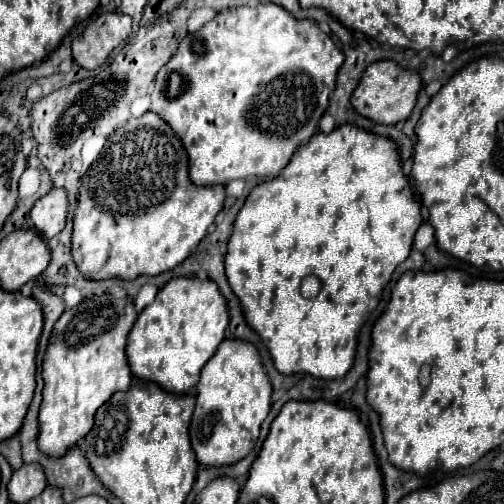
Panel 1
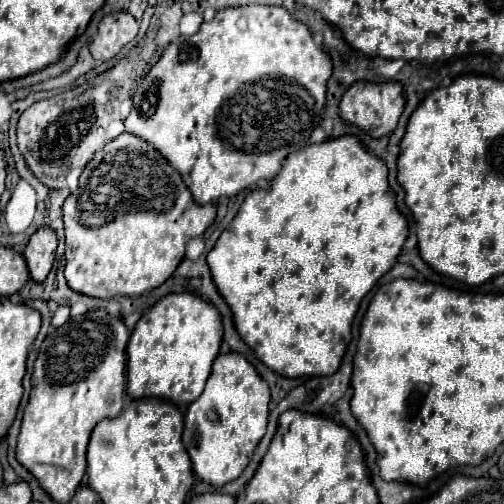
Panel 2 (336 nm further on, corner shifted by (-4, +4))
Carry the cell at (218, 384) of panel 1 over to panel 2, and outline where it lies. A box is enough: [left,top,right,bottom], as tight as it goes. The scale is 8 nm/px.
[184,352,270,486]

